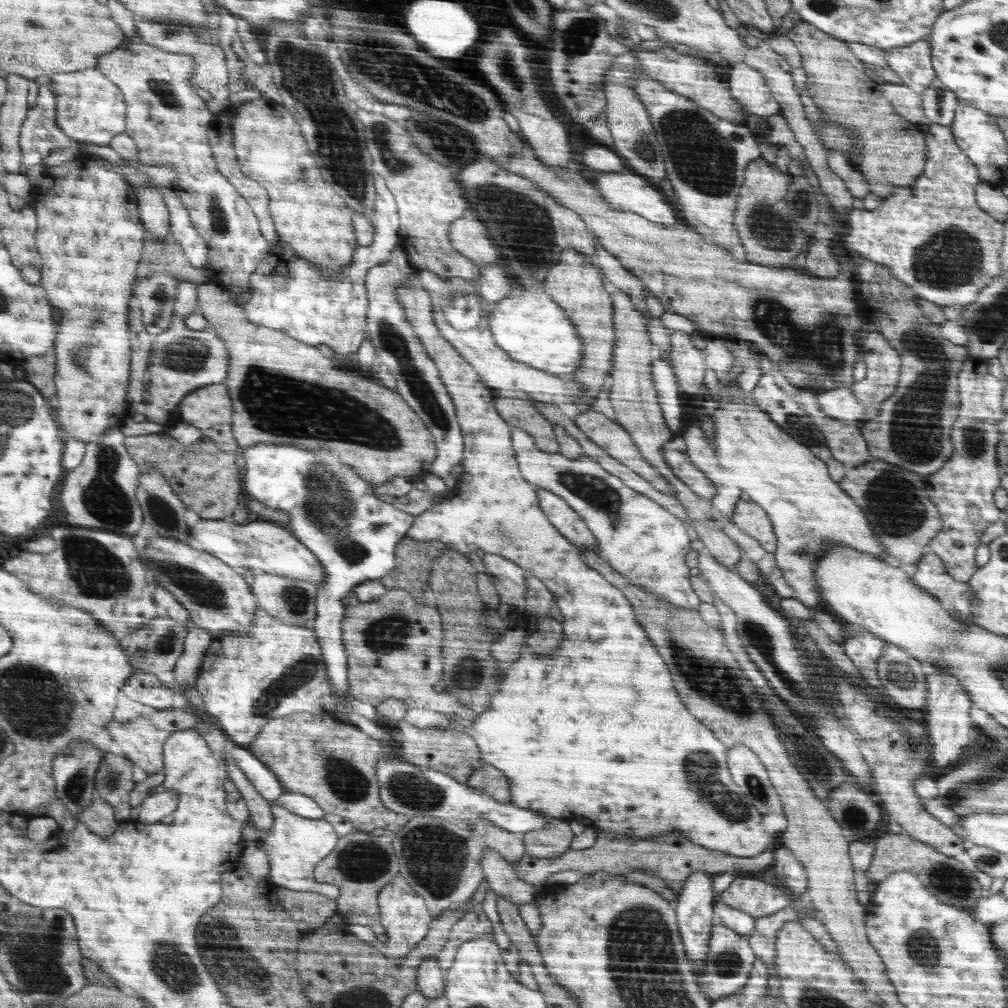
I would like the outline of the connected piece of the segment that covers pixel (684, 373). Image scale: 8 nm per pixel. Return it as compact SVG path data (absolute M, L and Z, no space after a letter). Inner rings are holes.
M671 332L669 340L670 356L678 376L678 384L681 385L684 396L695 401L707 370L705 352L698 350L685 332Z

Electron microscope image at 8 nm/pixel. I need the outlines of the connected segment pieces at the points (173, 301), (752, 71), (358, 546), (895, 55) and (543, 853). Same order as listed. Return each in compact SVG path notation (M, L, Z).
M162 270L148 280L138 282L135 295L144 313L146 328L153 336L171 329L177 311L180 282L179 277L166 275Z
M736 63L727 77L732 96L741 108L750 112L748 116L756 114L768 118L780 113L779 102L773 97L763 74L752 65Z
M256 443L252 447L243 448L243 458L246 462L246 470L242 477L245 493L257 498L270 508L277 508L285 512L289 516L288 529L318 557L325 568L325 580L316 586L318 588L318 616L314 630L316 630L315 635L321 645L322 656L325 657L325 667L331 689L337 696L336 713L348 715L350 722L369 733L370 736L376 737L377 740L387 740L391 733L385 726L370 721L359 714L349 712L347 706L343 704L343 696L349 692L349 682L347 681L348 656L342 640L341 623L344 619L342 598L366 580L379 580L395 569L397 566L397 544L408 534L416 516L398 510L392 504L388 504L384 499L378 497L377 488L374 485L370 485L364 478L360 478L354 470L350 470L346 463L338 460L338 457L330 454L328 450L306 452L297 446Z
M928 39L885 49L885 59L903 84L915 93L924 92L937 78L931 63L931 44Z
M555 818L548 820L550 820L550 822L546 824L546 828L522 834L527 855L542 859L552 859L562 855L564 852L567 852L572 848L572 842L575 835L573 834L568 822L563 819Z

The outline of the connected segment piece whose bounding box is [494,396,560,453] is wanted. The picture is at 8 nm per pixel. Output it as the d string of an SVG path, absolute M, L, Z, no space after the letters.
M496 396L494 404L500 416L512 427L521 428L533 436L538 449L547 453L559 452L554 425L530 401Z

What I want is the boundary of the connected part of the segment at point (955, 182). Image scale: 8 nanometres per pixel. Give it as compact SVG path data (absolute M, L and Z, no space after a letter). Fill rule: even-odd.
M930 123L928 125L928 134L926 134L928 160L925 164L924 174L919 176L912 185L898 187L892 196L885 198L882 204L874 210L854 209L850 211L846 218L850 227L847 227L846 230L842 230L839 239L836 241L836 245L847 250L850 256L858 255L862 258L877 262L878 264L886 265L890 269L890 272L893 273L898 280L909 285L915 292L915 295L920 299L934 302L934 304L939 306L952 306L953 304L964 306L965 304L972 304L977 299L978 292L980 292L982 288L986 288L994 278L998 278L998 276L1002 274L1004 266L1001 264L1000 254L1002 248L1004 248L1006 224L1004 221L997 220L996 217L990 216L985 209L982 209L977 204L976 190L977 184L980 182L979 169L977 165L965 155L965 152L962 152L961 147L956 143L956 138L954 138L950 132L950 128L936 123Z

